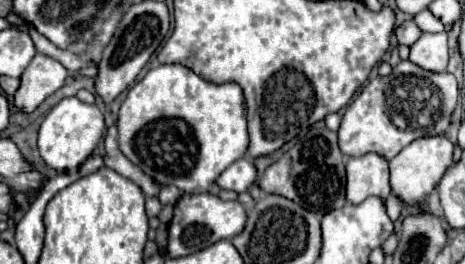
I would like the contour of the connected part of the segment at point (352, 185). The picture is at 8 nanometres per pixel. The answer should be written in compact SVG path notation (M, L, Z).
M368 153L360 157L348 157L346 177L346 199L354 205L362 203L370 195L386 199L390 193L388 159L382 155Z

